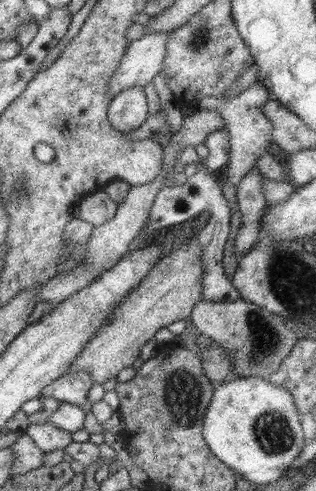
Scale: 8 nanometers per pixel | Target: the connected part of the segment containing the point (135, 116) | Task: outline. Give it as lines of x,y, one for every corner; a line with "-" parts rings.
128,87
110,98
107,119
122,133
139,128
147,117
147,101
143,87

